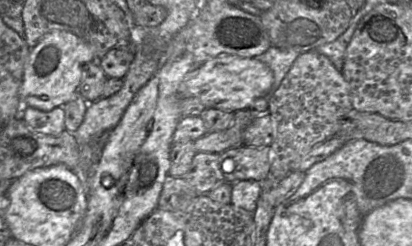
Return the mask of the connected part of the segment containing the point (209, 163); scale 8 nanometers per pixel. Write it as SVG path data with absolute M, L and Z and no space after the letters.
M197 152L189 171L182 177L198 194L207 194L226 182L219 165L219 154Z

